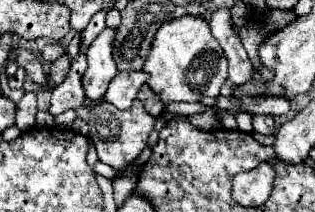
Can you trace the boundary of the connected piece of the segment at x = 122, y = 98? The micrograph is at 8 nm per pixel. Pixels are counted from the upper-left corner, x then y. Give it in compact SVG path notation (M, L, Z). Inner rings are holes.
M121 71L111 79L109 89L105 93L105 101L113 103L117 109L129 109L145 81L145 71Z

